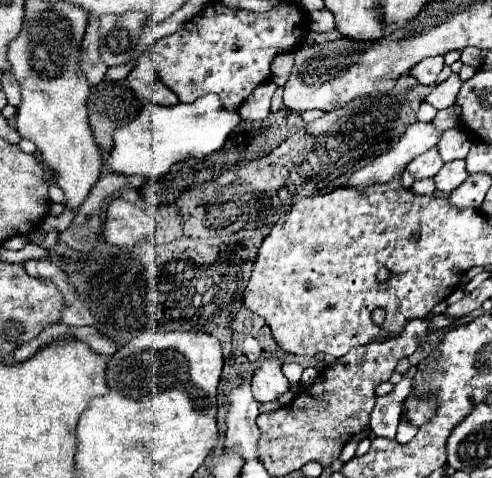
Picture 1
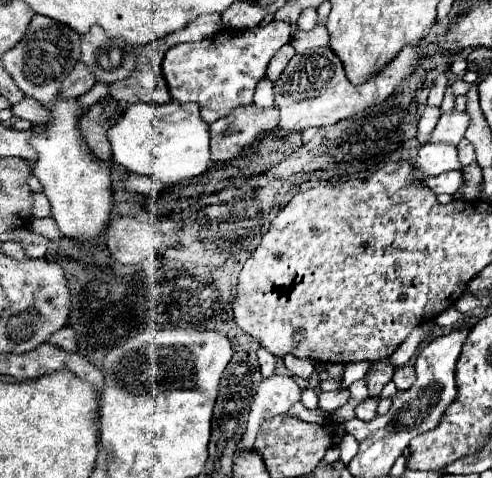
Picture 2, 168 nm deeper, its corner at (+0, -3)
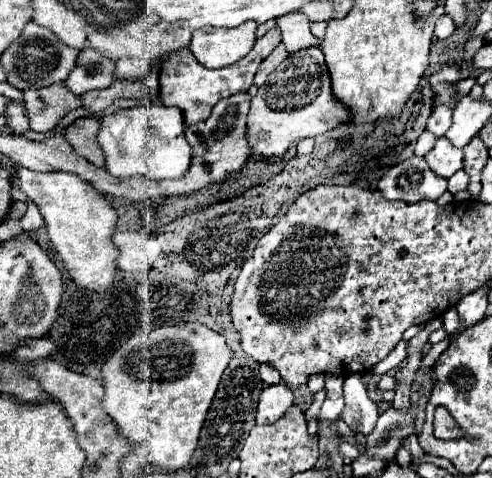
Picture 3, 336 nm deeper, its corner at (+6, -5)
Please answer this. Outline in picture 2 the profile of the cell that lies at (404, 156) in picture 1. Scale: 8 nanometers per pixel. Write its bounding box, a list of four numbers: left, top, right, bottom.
[428,111,468,145]

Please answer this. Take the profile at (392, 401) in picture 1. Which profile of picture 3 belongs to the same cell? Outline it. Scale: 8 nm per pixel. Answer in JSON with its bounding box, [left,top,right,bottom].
[340,373,380,435]

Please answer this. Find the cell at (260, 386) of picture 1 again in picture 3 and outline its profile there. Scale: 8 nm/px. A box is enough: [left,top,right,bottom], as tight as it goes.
[256,383,294,425]

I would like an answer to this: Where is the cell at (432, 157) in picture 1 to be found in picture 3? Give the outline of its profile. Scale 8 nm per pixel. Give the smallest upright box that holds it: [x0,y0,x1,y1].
[424,137,462,179]

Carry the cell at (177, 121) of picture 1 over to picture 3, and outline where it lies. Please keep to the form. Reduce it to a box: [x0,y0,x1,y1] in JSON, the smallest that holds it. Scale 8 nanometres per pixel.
[98,105,192,181]

